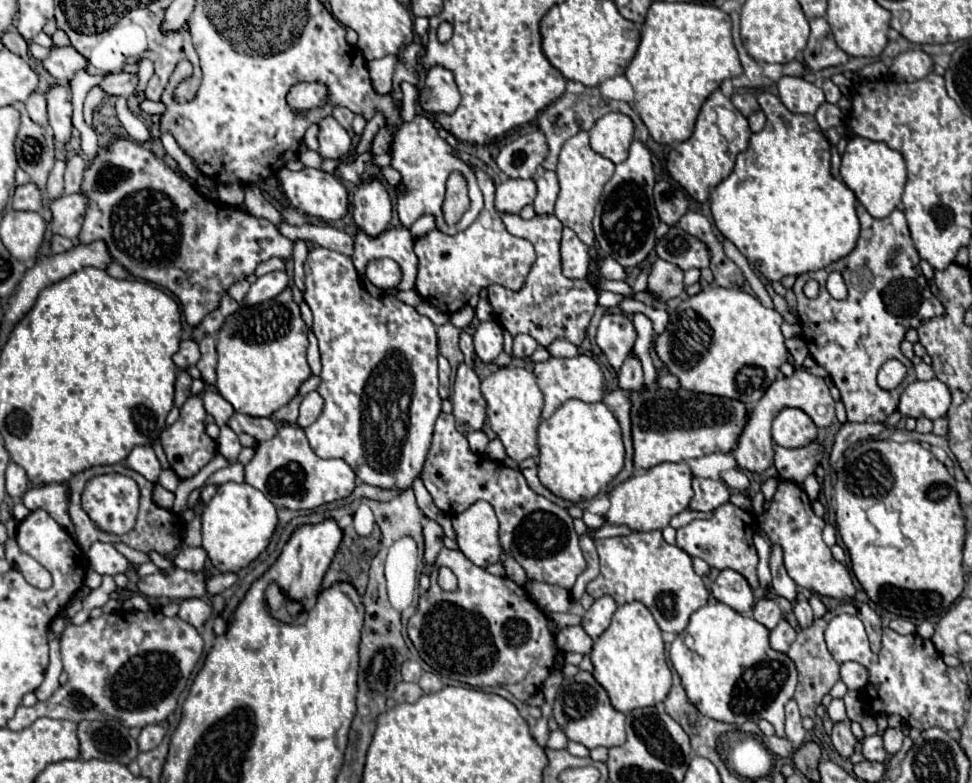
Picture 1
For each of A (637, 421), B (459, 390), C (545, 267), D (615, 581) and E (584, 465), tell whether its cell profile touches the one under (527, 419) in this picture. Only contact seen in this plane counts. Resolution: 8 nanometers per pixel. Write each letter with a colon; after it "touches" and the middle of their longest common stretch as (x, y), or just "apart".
A: apart
B: touches (483, 397)
C: apart
D: apart
E: touches (536, 439)

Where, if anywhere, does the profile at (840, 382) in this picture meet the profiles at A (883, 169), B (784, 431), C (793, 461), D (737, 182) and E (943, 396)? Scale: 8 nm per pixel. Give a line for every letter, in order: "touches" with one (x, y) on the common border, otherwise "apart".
A: touches (873, 216)
B: apart
C: apart
D: touches (843, 256)
E: touches (902, 392)

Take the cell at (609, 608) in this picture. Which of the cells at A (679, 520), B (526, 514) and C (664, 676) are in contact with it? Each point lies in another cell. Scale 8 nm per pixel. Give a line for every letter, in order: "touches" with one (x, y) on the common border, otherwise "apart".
A: apart
B: apart
C: touches (608, 625)

